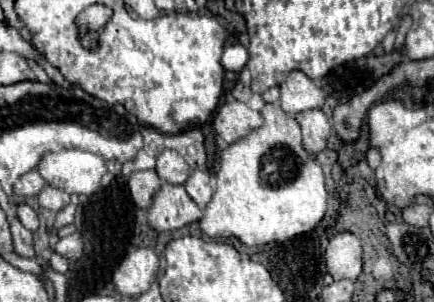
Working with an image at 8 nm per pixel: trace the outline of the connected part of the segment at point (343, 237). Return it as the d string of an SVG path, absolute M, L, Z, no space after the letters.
M339 232L329 240L324 260L333 280L357 280L361 274L361 240L351 232Z

